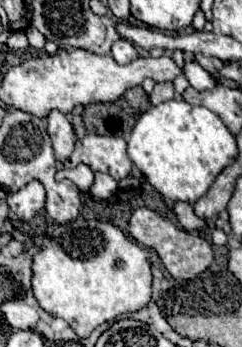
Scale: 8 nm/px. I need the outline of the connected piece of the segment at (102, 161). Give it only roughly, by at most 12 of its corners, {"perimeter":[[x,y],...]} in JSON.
{"perimeter":[[89,133],[75,141],[65,167],[79,163],[123,179],[131,173],[127,143]]}

